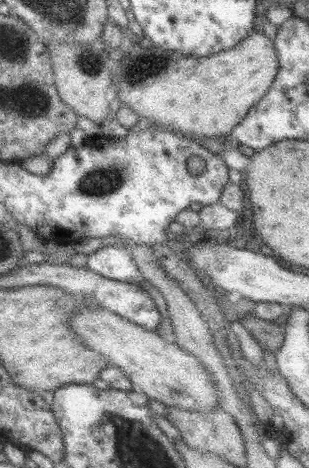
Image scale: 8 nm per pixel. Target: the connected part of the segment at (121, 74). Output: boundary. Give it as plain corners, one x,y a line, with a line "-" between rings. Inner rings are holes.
255,31
230,50
201,57
186,56
154,44
144,48
137,38
133,38
133,43
135,45
131,51
119,60
113,82
111,78
111,95
117,95
122,106
131,108
140,116
140,120
147,118
150,122
155,122
154,126
170,129
174,134
200,141
217,138
220,134
230,138
234,127
240,124
246,113
268,92
279,67
275,44
264,32

